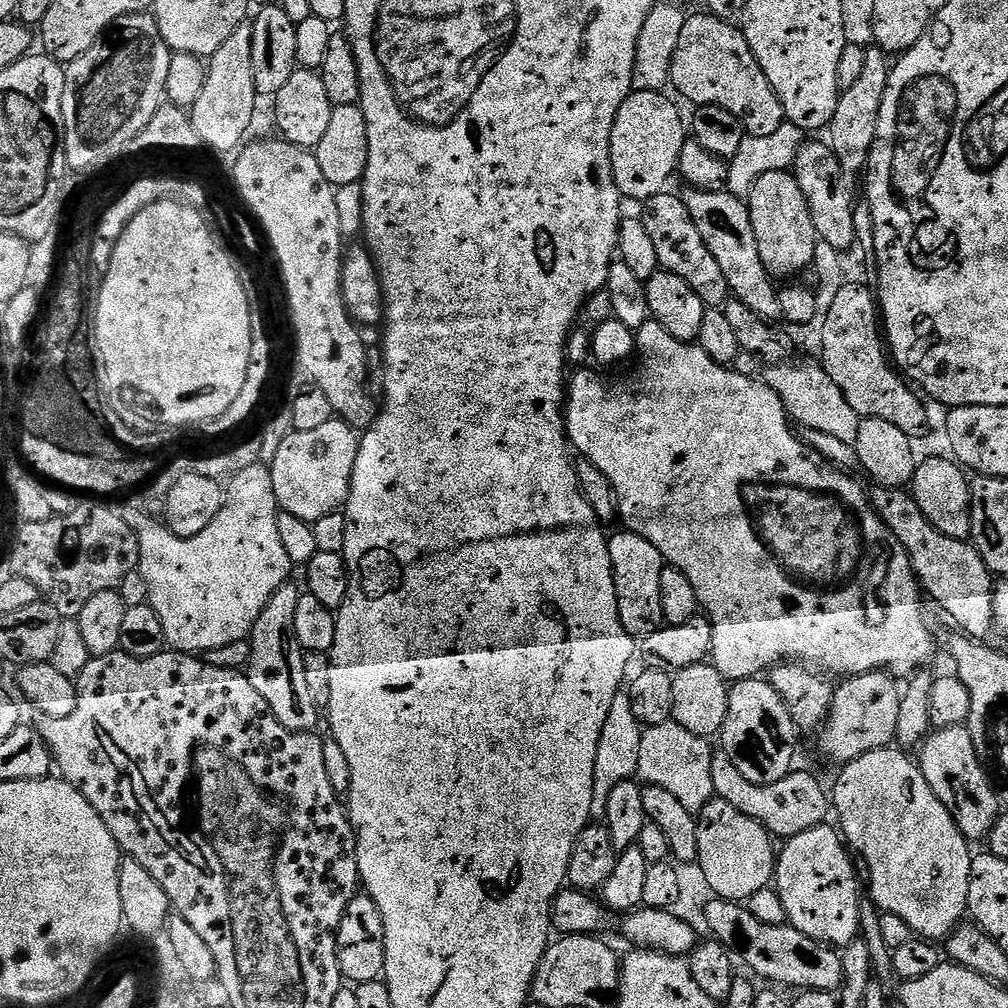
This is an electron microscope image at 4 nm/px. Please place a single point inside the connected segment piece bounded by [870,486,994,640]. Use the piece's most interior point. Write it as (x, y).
(951, 572)

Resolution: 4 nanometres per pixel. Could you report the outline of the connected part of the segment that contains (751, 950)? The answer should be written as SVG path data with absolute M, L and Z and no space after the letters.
M709 899L708 909L704 912L704 920L708 923L711 939L716 940L728 951L728 955L740 960L753 972L753 977L761 976L769 980L769 985L785 984L795 990L810 992L835 993L843 982L840 952L827 944L819 944L788 924L766 926L766 922L758 922L754 914L743 903L735 900Z

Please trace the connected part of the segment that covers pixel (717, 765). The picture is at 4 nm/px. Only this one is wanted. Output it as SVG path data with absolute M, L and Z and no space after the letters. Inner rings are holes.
M716 754L713 755L709 766L709 776L713 782L713 793L719 799L730 802L730 806L737 808L743 816L754 818L754 822L762 825L773 837L797 836L829 819L829 793L808 772L793 770L786 778L782 778L782 782L758 786L746 782L746 778L742 778L742 774L734 770L727 756Z

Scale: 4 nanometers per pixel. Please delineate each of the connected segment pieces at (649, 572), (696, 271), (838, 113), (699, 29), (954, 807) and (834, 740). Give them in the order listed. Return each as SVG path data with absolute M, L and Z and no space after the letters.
M627 530L619 531L608 536L608 553L612 563L612 578L614 590L616 591L618 618L624 627L624 631L629 636L643 638L649 636L651 632L655 632L657 628L664 624L664 615L657 609L660 607L660 575L666 567L666 562L659 550L650 542L646 542L646 538Z
M671 191L659 192L657 196L652 196L643 201L642 219L646 226L646 234L650 234L650 242L654 242L654 250L658 253L660 268L670 274L678 274L698 298L706 306L720 306L726 300L726 285L724 275L714 262L714 254L702 242L702 234L698 234L698 226L690 218L690 210L686 210L683 199L679 195L671 196Z
M872 46L864 53L862 74L854 86L843 89L834 110L834 118L826 129L826 143L831 148L845 177L856 176L868 167L868 154L874 146L878 130L878 114L882 110L882 98L888 85L890 60L881 49Z
M711 14L703 15L689 15L685 19L682 34L678 38L678 50L674 50L671 87L676 87L692 106L718 106L722 110L728 110L734 114L734 118L738 118L749 136L774 134L786 122L782 104L774 94L762 66L758 66L743 31L737 25L735 28L735 23L720 20Z
M967 727L942 728L933 731L923 741L918 754L920 754L920 760L918 756L920 772L926 778L938 802L942 802L942 806L946 806L948 813L956 817L956 825L965 840L983 841L994 826L996 817L1001 815L1002 804L998 799L997 789L982 763L977 741L969 734Z
M884 671L867 672L861 676L849 676L843 681L841 688L832 693L832 705L828 708L828 718L819 729L820 752L836 766L849 764L851 760L862 758L862 754L870 754L879 748L887 748L895 741L895 726L901 699L901 689L896 689L897 681Z

